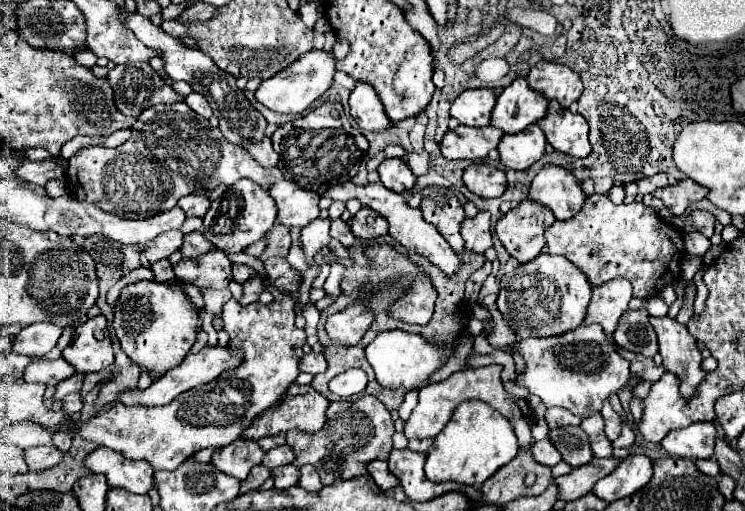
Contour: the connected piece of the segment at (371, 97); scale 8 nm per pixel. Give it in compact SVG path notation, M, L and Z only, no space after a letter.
M357 83L355 89L351 91L349 97L349 107L351 107L351 117L357 121L361 129L369 131L381 131L391 125L387 119L383 105L377 97L377 91L369 83Z

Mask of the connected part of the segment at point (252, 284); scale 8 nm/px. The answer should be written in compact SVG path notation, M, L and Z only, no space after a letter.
M255 275L247 283L243 283L243 299L241 299L241 303L243 305L249 305L249 303L259 301L259 295L263 291L265 291L265 283L263 283L263 279L259 275Z

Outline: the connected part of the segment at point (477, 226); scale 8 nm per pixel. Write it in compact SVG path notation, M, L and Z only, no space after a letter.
M479 211L475 217L467 217L463 219L461 225L461 237L465 239L465 247L473 253L483 253L485 249L489 249L493 245L491 241L491 221L489 221L489 213L487 211Z

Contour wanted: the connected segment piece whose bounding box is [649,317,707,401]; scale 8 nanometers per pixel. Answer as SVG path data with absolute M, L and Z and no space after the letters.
M649 317L649 321L659 337L659 353L665 371L679 377L679 391L683 399L691 401L699 391L699 383L707 377L707 371L701 367L703 357L697 349L697 341L689 335L687 327L679 325L675 319Z

